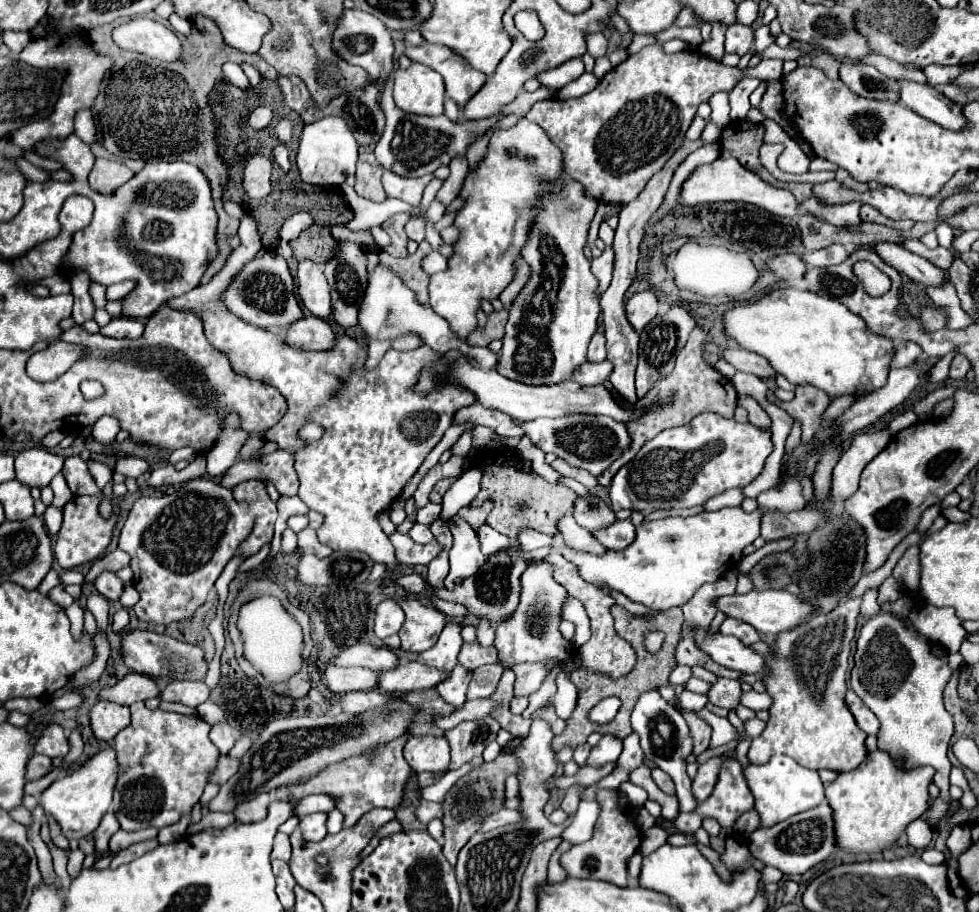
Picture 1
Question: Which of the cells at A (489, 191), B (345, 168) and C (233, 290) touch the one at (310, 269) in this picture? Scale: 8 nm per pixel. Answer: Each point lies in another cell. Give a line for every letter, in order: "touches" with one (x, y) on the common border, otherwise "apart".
A: apart
B: apart
C: touches (295, 288)

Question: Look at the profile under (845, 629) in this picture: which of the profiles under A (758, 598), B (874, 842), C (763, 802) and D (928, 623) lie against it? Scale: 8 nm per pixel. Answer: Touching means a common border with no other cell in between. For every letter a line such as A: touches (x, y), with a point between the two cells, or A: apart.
A: touches (794, 627)
B: touches (854, 768)
C: touches (789, 757)
D: apart

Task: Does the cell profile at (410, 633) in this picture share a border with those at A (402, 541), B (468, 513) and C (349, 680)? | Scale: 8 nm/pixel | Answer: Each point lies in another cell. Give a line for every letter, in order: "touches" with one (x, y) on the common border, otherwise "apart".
A: apart
B: apart
C: apart

